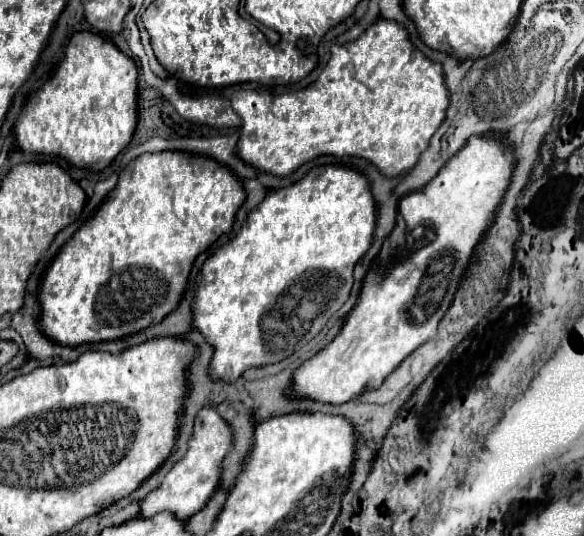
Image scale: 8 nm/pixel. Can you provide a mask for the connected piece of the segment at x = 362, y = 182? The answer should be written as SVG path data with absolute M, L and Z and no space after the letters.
M327 165L327 167L315 167L311 169L301 181L297 181L295 185L289 185L285 189L279 191L269 191L265 195L265 199L249 211L243 227L239 229L239 233L227 241L225 245L221 245L199 269L197 279L195 279L195 295L193 295L193 327L205 337L205 341L213 347L213 357L209 363L209 377L213 381L225 381L225 383L235 383L243 371L247 371L249 367L263 367L269 363L279 363L287 357L291 357L295 351L299 351L307 341L311 341L327 323L327 319L349 299L351 287L353 287L353 267L355 263L365 255L365 251L371 245L373 239L373 231L375 231L375 201L369 189L367 179L357 173L355 169L349 167L339 167L339 165Z

